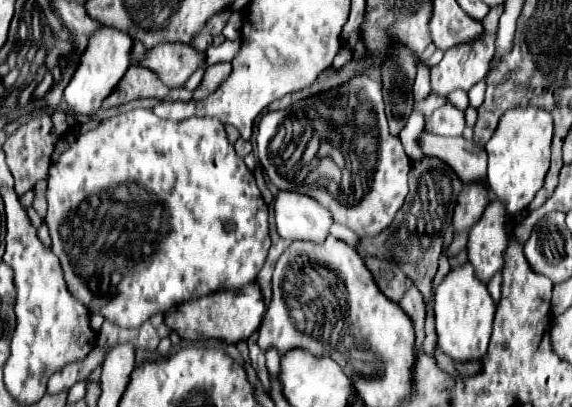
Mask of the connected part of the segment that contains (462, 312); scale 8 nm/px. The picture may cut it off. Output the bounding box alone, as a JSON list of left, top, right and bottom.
[435,262,495,362]

